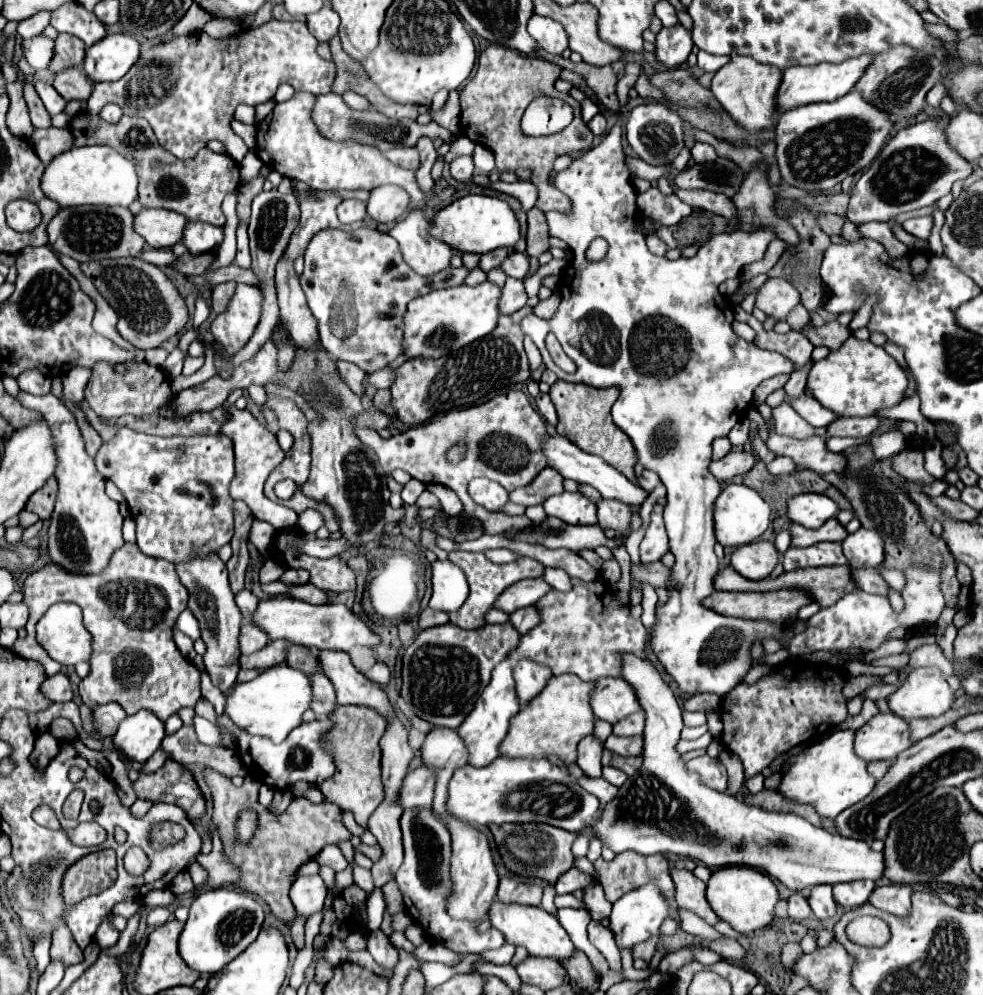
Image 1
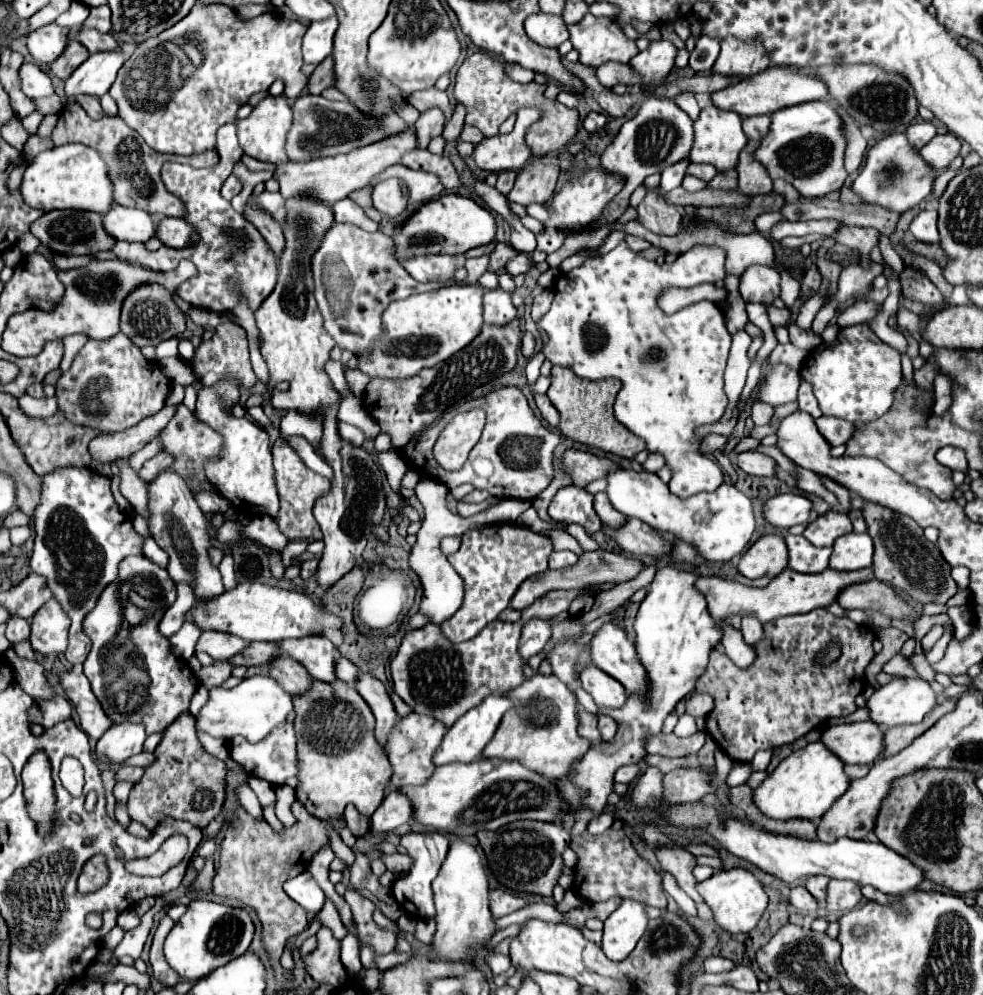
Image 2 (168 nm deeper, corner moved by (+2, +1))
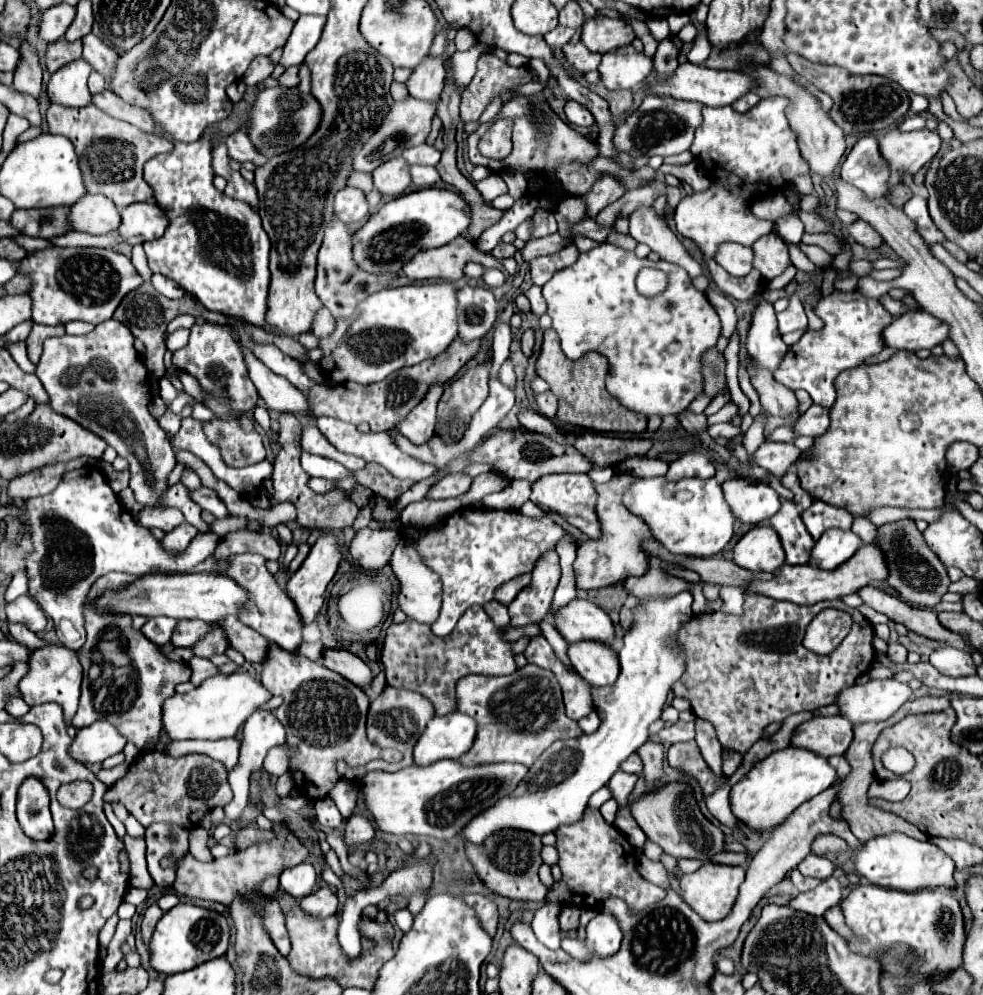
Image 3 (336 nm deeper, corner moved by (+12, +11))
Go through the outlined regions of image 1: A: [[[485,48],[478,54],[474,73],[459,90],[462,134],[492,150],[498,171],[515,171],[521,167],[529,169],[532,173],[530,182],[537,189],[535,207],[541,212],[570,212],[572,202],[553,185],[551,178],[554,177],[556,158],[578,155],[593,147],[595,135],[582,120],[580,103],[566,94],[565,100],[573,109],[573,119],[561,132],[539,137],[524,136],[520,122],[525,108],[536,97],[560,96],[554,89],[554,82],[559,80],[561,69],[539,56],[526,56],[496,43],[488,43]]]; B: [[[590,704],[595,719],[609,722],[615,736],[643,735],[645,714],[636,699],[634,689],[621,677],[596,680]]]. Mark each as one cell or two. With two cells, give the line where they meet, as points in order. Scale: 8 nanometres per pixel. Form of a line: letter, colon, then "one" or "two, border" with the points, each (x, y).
A: one
B: two, border (641, 710), (625, 715), (612, 725)

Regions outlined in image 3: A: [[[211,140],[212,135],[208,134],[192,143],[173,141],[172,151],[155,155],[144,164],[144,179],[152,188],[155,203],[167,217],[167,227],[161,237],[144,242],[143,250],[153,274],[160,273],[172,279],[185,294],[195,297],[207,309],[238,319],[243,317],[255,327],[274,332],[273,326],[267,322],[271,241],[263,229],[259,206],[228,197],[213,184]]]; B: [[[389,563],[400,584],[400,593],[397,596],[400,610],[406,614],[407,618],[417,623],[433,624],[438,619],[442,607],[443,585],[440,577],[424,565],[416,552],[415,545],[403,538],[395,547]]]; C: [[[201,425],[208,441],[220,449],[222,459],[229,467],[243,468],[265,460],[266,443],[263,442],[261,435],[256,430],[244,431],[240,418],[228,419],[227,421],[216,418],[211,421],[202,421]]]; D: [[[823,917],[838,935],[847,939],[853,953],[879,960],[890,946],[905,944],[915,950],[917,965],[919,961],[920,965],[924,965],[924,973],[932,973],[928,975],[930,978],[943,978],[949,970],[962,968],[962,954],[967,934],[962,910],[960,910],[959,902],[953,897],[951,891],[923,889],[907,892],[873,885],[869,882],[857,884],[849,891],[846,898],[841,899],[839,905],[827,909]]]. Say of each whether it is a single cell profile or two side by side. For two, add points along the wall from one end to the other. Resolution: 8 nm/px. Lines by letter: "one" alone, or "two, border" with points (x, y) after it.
A: one
B: one
C: one
D: two, border (839, 905), (844, 921), (852, 929), (852, 935), (847, 939)

